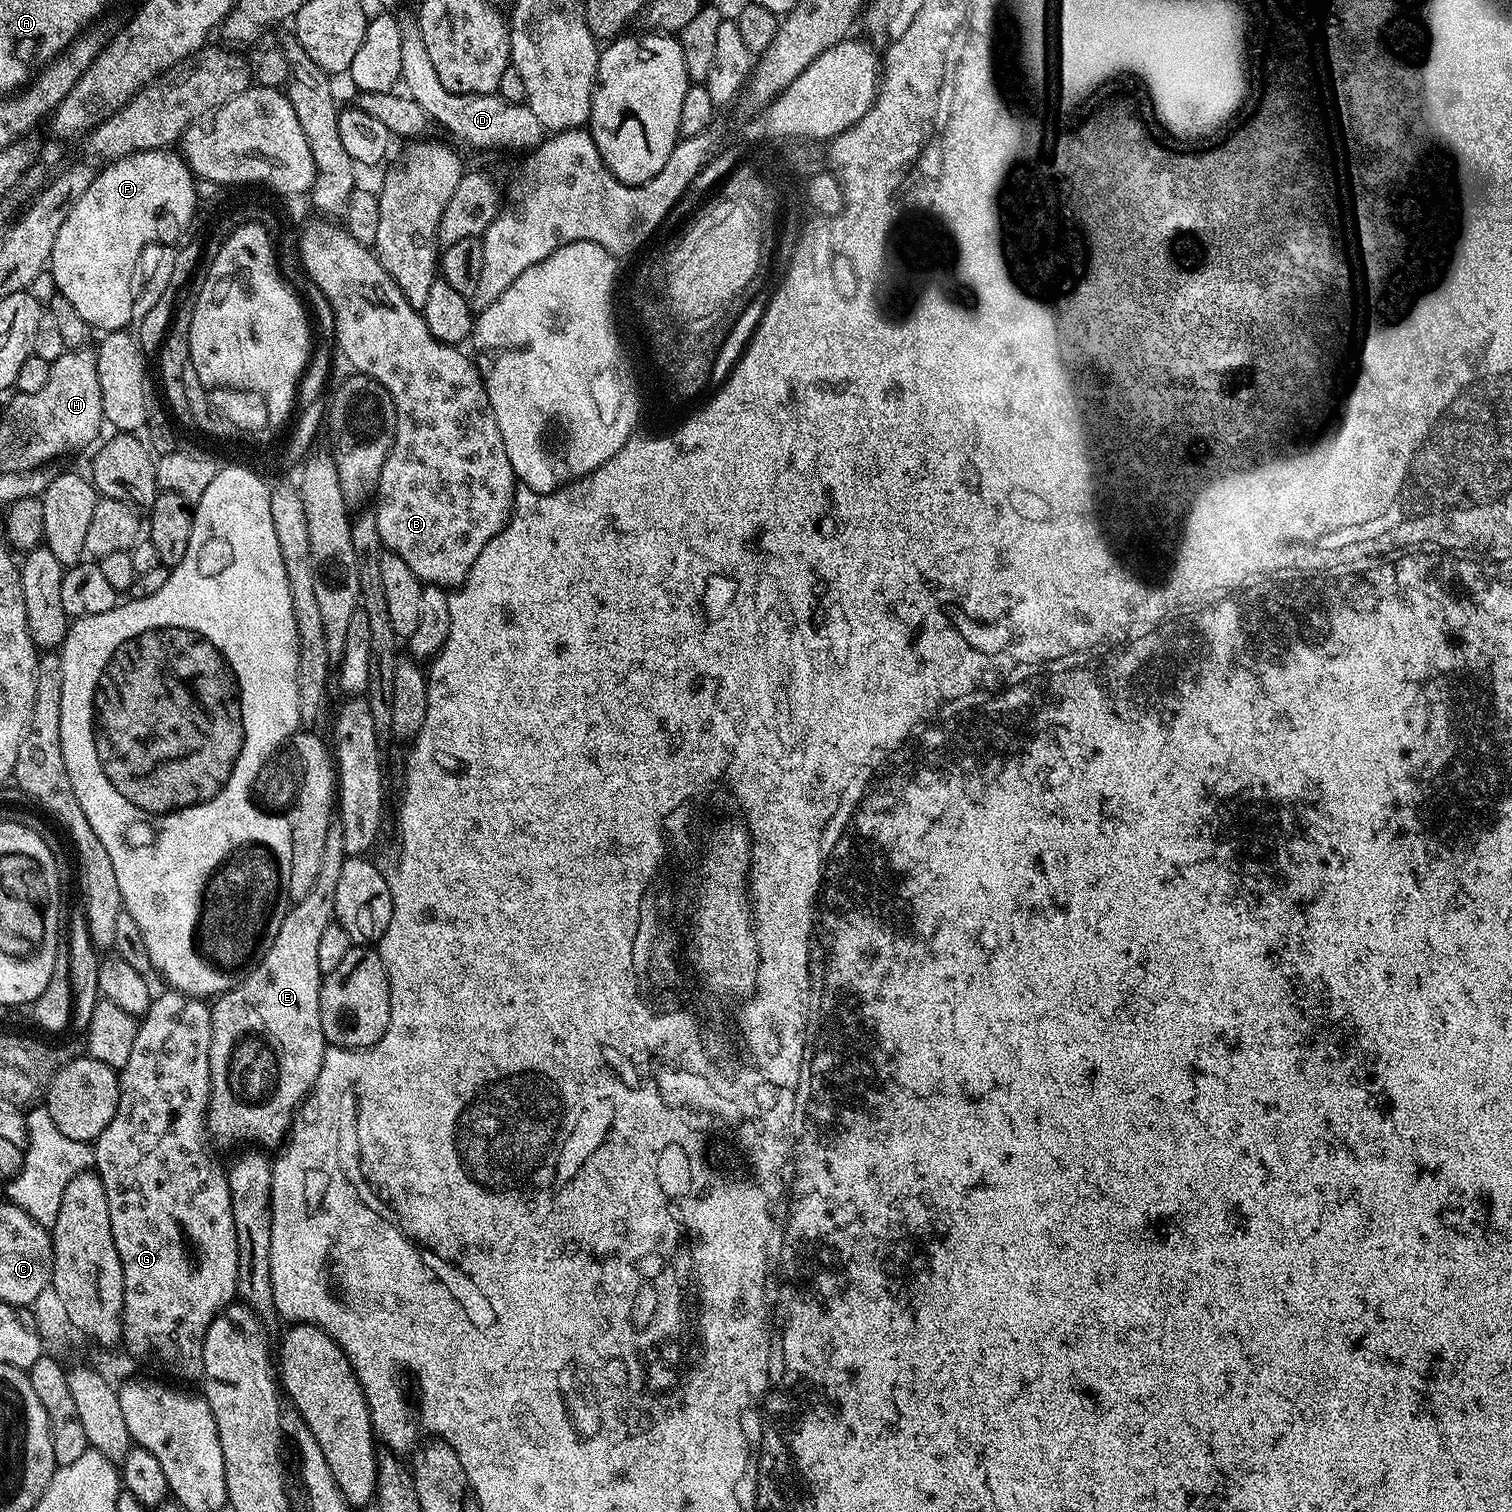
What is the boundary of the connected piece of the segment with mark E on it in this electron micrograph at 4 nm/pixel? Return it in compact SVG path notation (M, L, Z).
M333 822L326 830L322 870L318 870L318 882L314 882L314 890L289 907L282 930L278 930L278 938L274 938L260 965L236 988L211 1001L212 1037L206 1128L220 1140L249 1140L252 1144L283 1141L289 1135L298 1109L316 1085L326 1051L320 1021L322 977L318 970L318 941L322 930L326 930L326 926L334 920L334 894L338 890L338 878L342 875L342 862L345 859L343 826Z

